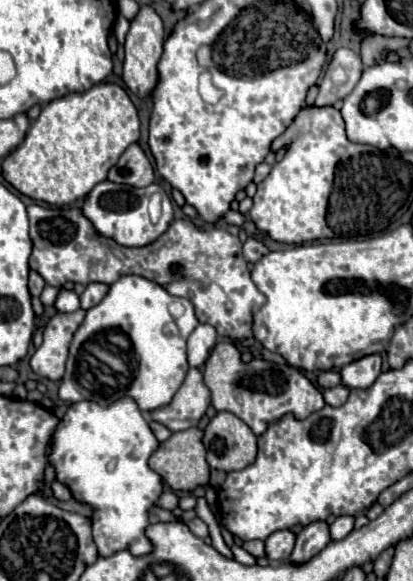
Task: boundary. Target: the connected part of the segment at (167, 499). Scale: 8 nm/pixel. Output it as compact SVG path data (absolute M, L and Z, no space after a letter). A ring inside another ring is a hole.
M165 491L165 493L159 497L159 507L169 509L169 511L177 509L177 507L179 507L179 495L175 495L173 491Z

